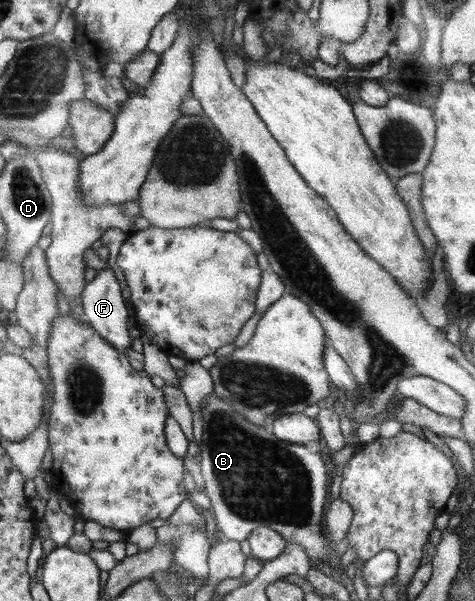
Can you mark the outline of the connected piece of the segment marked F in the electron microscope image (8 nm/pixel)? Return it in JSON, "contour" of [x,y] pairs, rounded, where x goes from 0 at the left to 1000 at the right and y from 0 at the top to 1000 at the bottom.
{"contour":[[[234,446],[204,451],[202,461],[177,474],[173,489],[173,531],[179,532],[217,564],[223,564],[246,582],[263,587],[276,579],[272,547],[272,521],[263,498],[255,493],[255,474]]]}

